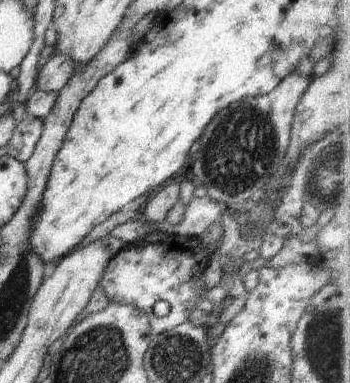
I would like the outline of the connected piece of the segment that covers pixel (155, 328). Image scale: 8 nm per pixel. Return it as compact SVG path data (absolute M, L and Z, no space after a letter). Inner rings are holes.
M164 234L164 241L157 242L157 244L147 244L147 246L129 245L119 250L107 264L103 280L101 280L101 288L103 288L110 303L133 304L135 308L139 308L139 310L145 312L147 318L149 318L153 336L168 332L188 322L191 313L199 306L202 306L201 292L206 290L206 288L204 280L201 280L201 276L204 276L204 271L209 266L211 250L213 248L205 246L197 238L166 234ZM159 301L169 304L169 313L161 318L155 316L153 312L155 303Z

